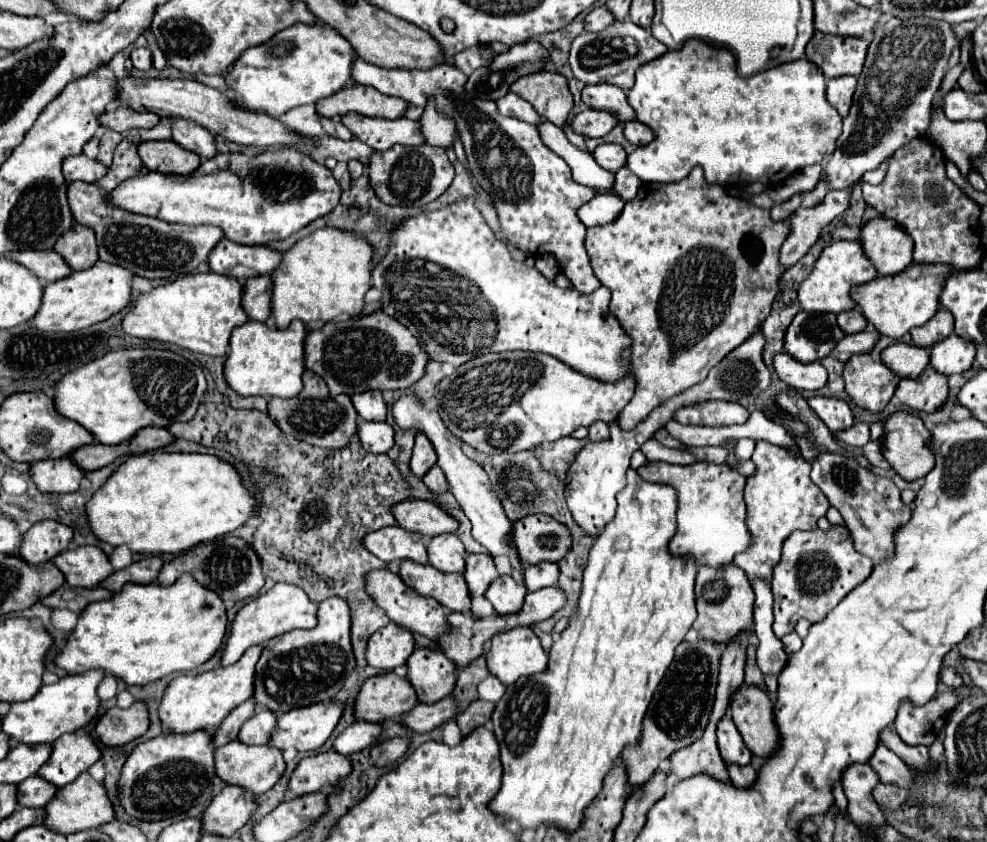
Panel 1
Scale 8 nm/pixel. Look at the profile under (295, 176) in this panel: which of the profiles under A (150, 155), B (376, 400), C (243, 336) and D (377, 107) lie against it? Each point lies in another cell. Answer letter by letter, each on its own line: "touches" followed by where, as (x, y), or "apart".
A: touches (176, 173)
B: apart
C: apart
D: apart

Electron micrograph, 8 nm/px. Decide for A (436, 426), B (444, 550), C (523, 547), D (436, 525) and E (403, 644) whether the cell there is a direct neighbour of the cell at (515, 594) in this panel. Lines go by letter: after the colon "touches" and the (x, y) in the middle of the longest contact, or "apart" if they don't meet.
A: touches (515, 580)
B: apart
C: apart
D: apart
E: apart

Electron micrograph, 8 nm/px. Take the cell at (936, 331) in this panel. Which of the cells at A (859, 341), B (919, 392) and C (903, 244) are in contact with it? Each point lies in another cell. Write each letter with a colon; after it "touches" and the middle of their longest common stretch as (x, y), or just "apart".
A: apart
B: apart
C: apart

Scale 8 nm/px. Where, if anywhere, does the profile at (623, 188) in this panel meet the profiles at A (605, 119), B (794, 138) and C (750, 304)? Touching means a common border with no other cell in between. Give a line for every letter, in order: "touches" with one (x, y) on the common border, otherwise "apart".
A: apart
B: touches (634, 173)
C: touches (635, 194)

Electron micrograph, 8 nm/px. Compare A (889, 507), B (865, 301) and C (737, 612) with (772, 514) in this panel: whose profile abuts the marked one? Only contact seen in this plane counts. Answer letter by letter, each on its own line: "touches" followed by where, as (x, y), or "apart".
A: touches (817, 485)
B: apart
C: touches (742, 570)

